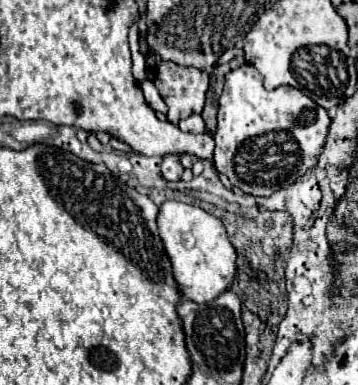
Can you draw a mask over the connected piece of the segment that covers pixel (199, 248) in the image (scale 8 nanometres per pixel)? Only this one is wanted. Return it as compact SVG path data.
M166 201L162 205L158 225L166 253L174 267L174 277L180 283L186 299L206 303L216 299L222 291L230 289L236 271L236 249L228 241L226 229L220 219L200 207L180 201Z

